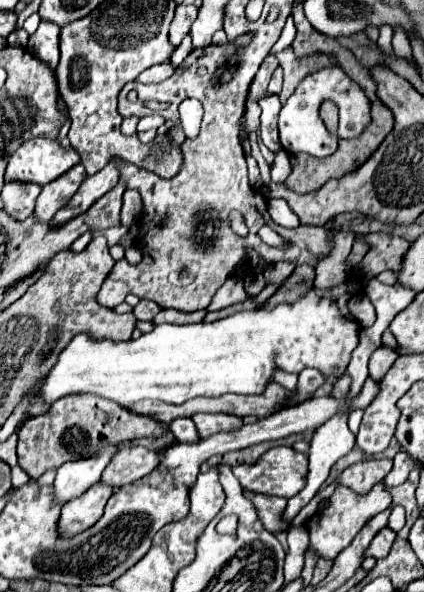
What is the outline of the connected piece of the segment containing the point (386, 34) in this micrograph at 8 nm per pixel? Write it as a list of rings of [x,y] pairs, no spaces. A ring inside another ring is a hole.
[[[383,25],[379,29],[379,38],[377,40],[380,48],[389,56],[394,56],[394,50],[392,47],[392,35],[393,30],[389,25]]]

